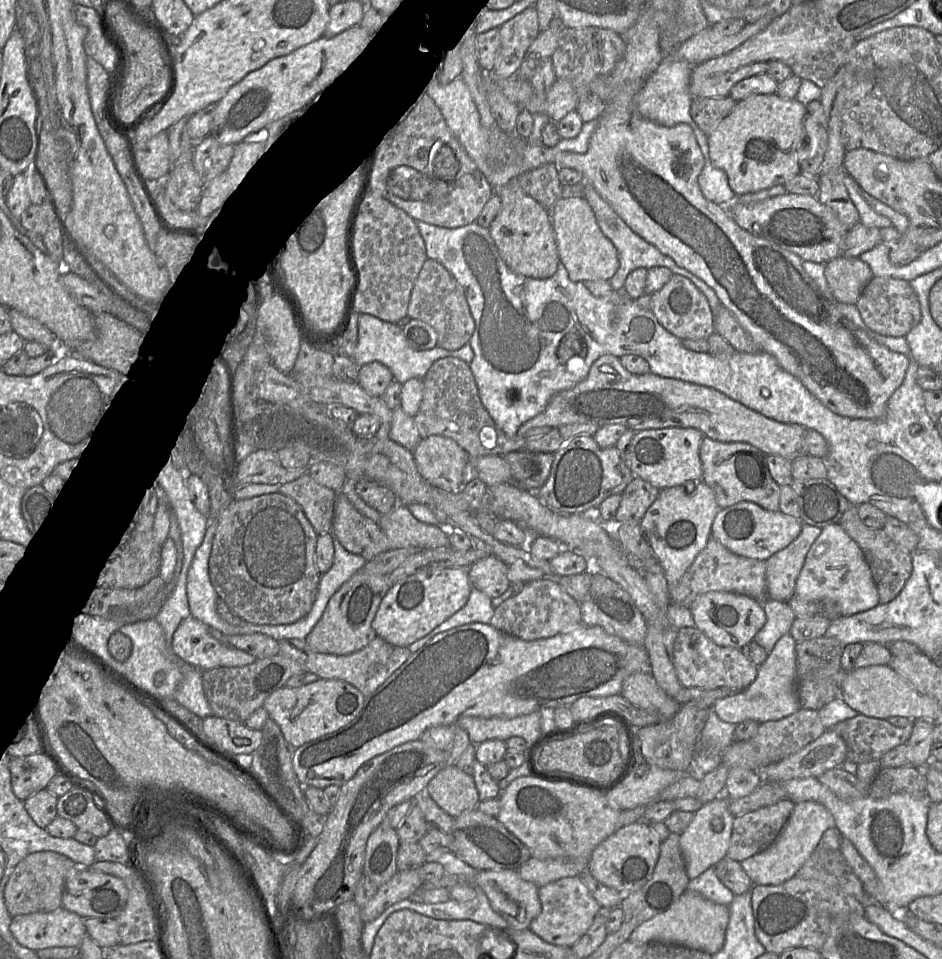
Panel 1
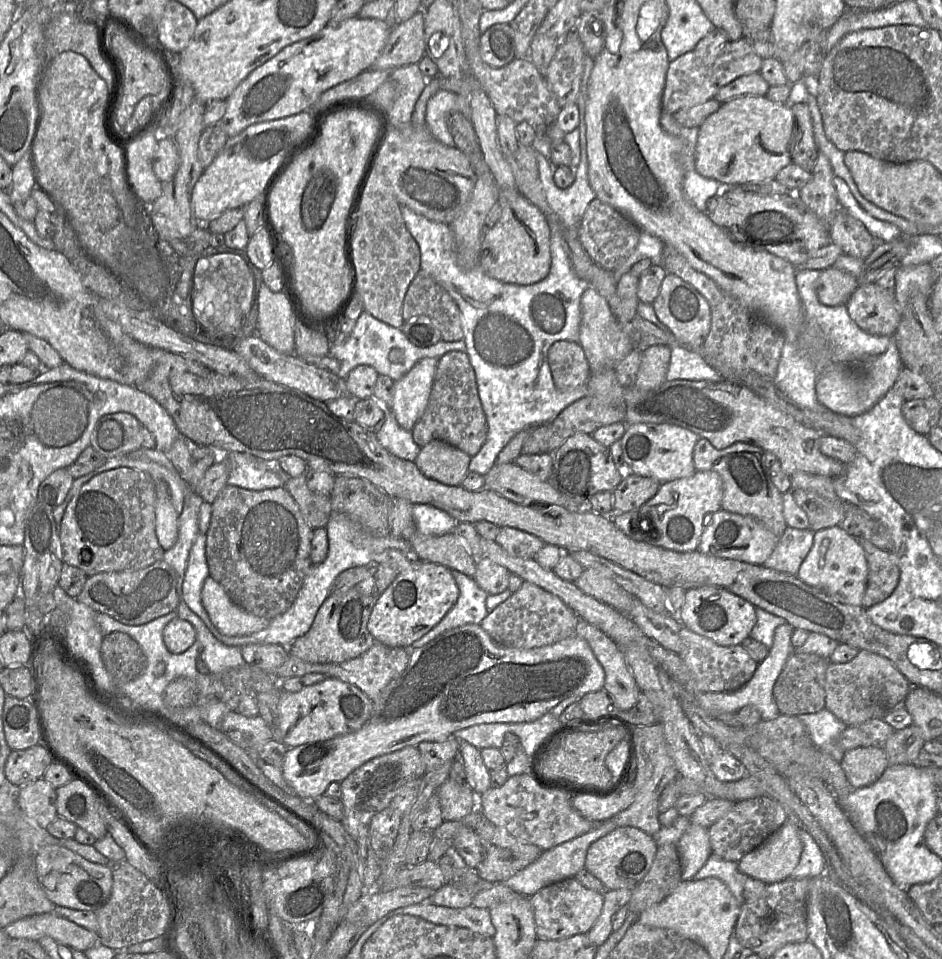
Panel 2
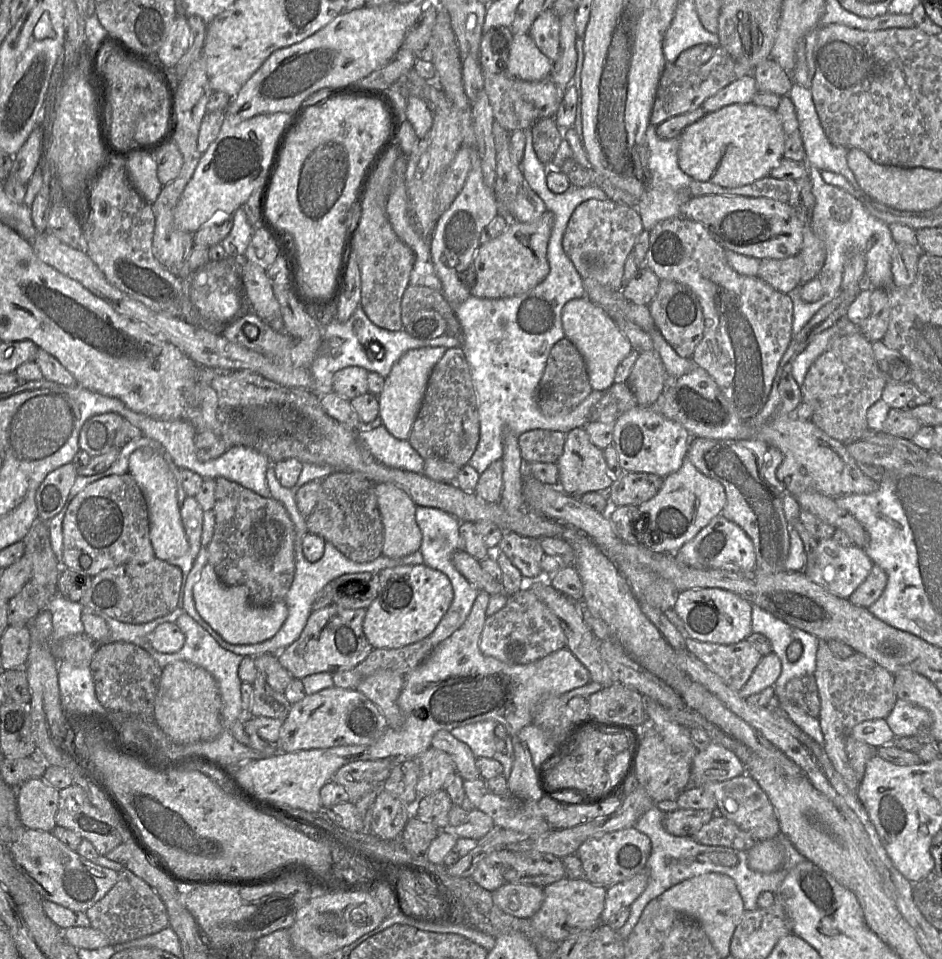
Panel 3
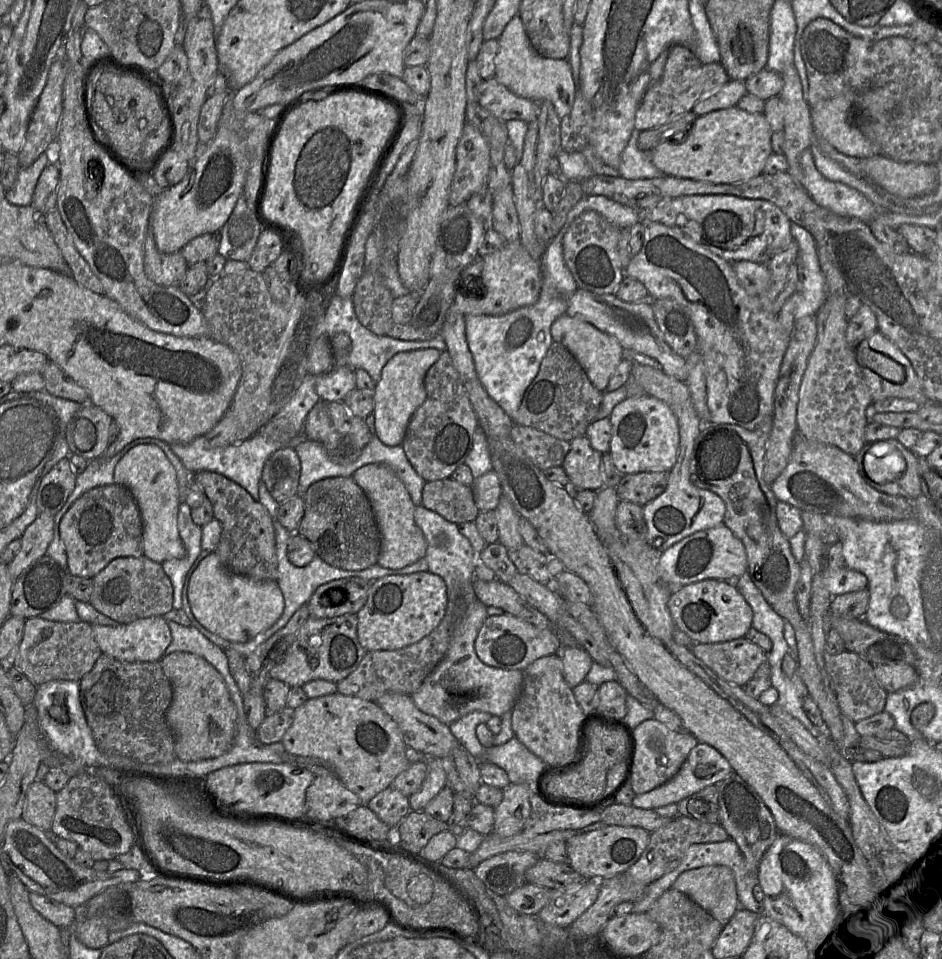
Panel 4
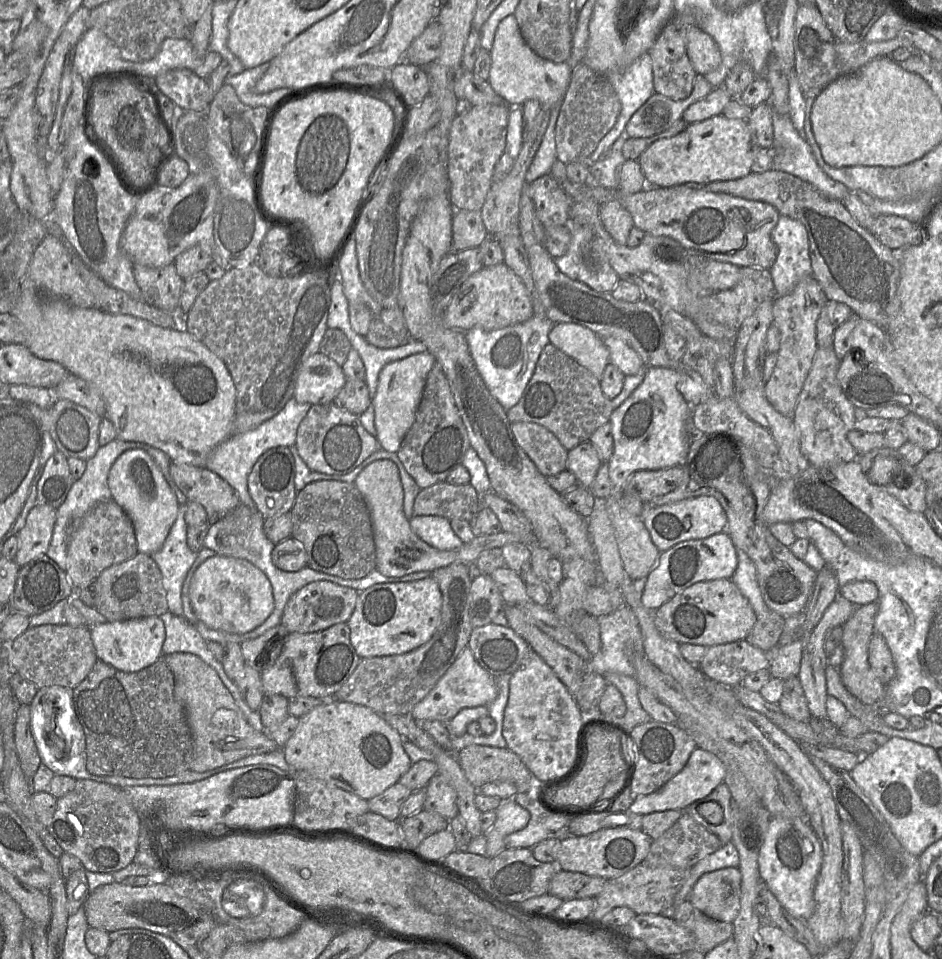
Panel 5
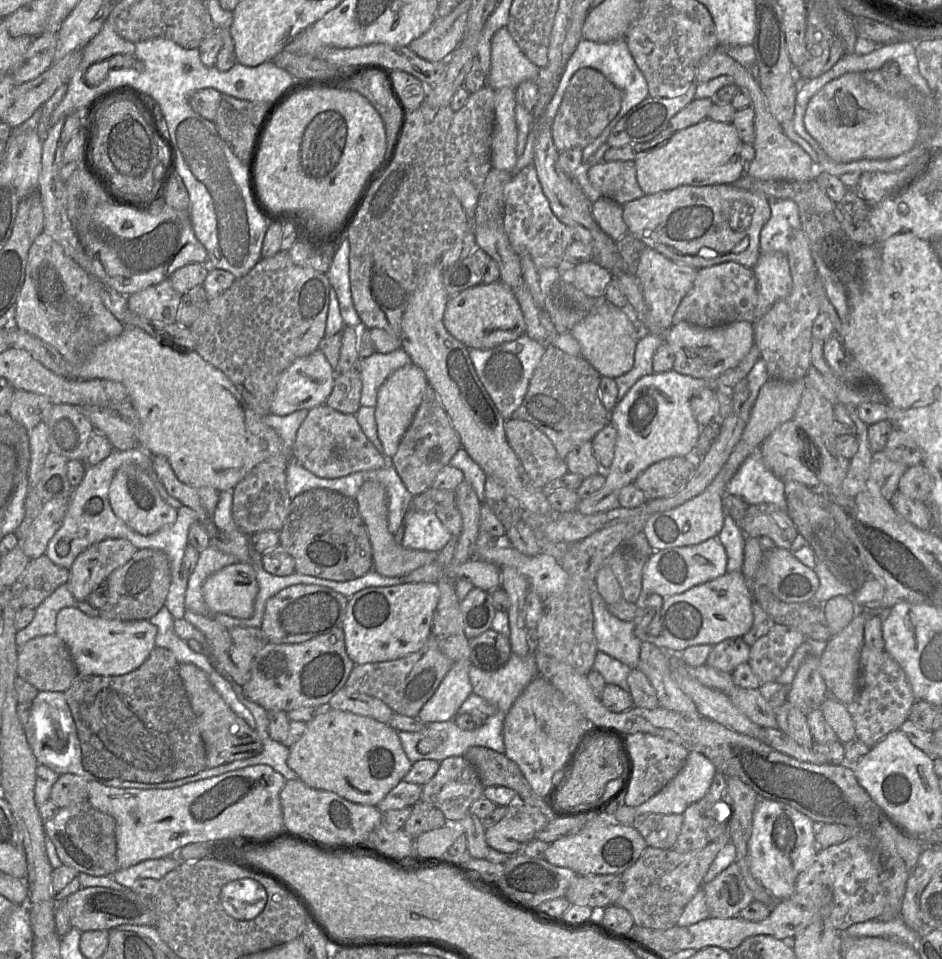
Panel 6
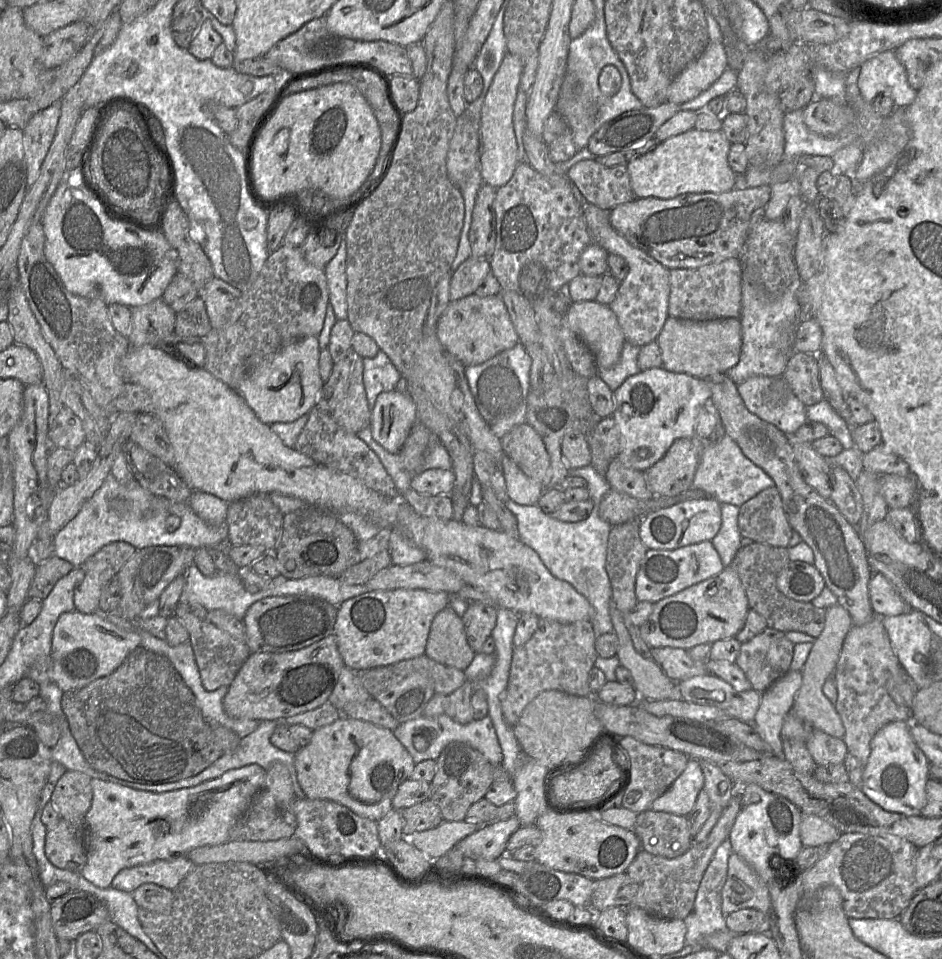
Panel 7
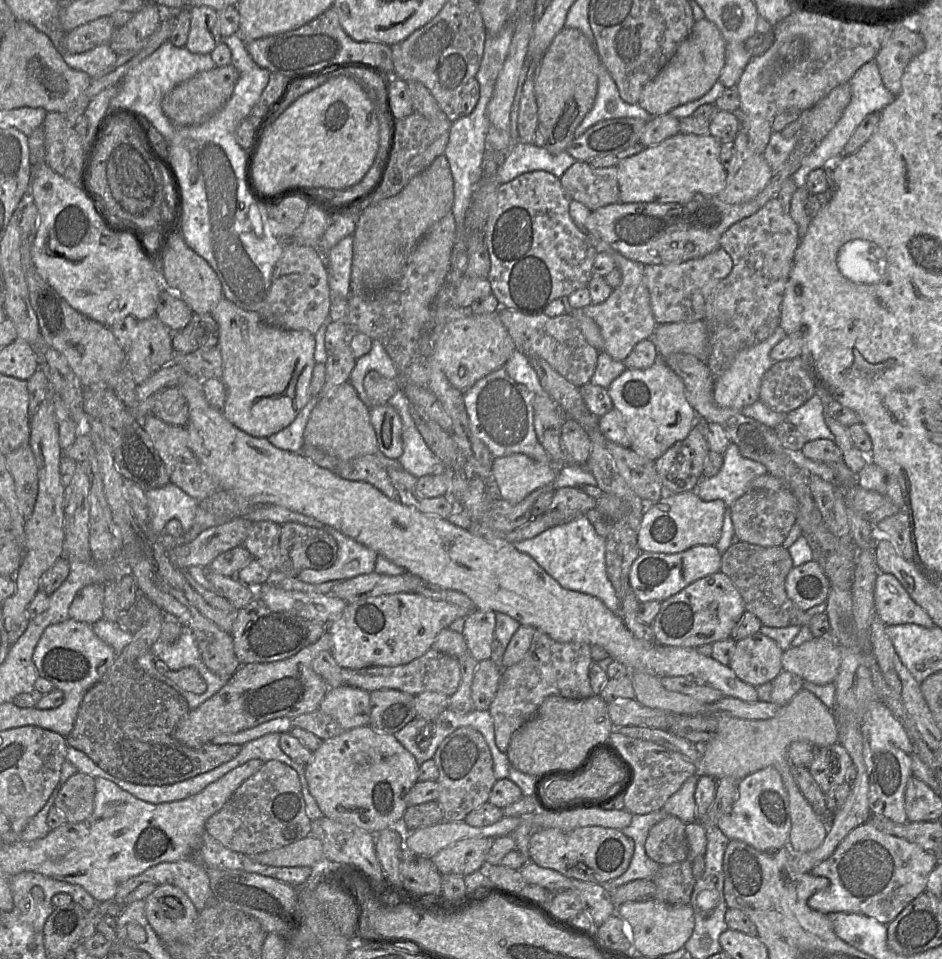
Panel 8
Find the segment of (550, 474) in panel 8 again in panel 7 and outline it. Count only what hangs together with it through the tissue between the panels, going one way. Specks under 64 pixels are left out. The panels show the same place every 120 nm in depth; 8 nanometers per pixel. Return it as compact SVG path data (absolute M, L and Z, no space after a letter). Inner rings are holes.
M507 454L502 457L502 468L508 497L521 505L538 506L544 493L542 484L525 475Z

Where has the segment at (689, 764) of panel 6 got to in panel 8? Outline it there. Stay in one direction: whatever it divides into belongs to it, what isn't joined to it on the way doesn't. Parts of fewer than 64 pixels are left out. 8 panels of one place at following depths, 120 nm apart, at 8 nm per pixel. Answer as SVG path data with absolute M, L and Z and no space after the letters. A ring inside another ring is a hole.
M698 774L689 777L672 796L670 796L662 809L668 815L674 815L684 823L696 821L695 789Z

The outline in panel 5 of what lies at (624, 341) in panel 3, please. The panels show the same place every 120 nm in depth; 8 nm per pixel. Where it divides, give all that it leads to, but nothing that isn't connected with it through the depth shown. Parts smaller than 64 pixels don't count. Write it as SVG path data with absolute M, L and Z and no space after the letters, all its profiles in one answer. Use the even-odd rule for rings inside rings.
M558 323L550 331L548 338L549 343L601 380L606 366L610 363L609 350L595 332L574 323Z

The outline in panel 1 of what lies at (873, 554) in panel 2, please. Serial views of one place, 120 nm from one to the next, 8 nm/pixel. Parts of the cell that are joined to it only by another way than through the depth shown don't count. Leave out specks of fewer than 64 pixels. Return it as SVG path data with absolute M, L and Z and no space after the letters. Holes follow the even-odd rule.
M850 505L839 521L839 525L859 545L870 567L879 594L879 604L886 604L895 599L904 588L912 573L912 553L900 549L883 529L871 529L860 519L858 507Z

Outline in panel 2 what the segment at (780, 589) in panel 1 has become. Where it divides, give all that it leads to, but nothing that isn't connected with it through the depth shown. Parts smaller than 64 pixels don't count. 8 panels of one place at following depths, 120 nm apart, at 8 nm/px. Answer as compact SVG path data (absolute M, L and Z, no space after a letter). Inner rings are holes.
M787 527L775 550L763 566L791 575L799 569L813 546L815 532Z

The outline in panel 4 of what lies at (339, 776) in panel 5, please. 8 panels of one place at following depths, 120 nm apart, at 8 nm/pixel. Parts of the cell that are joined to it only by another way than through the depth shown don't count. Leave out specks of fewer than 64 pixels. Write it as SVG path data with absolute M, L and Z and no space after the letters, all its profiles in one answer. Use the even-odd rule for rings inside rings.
M337 692L308 699L293 710L292 715L293 722L281 740L285 750L293 755L316 757L328 762L340 782L359 797L362 806L366 806L376 794L389 787L394 778L410 765L405 755L406 745L397 724L376 702Z

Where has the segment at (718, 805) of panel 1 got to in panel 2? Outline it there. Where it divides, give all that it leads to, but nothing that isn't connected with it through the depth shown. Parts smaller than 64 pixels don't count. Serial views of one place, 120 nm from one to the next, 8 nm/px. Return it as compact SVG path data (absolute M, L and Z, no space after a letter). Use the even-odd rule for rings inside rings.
M690 823L677 844L681 859L682 880L690 880L713 853L708 828Z

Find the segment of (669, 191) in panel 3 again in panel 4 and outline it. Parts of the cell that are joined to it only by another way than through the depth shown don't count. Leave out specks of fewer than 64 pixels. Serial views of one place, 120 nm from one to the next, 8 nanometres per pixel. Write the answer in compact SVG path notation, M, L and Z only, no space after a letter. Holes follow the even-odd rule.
M634 129L622 152L619 175L627 180L644 180L665 176L652 162L650 151L638 148L640 131Z

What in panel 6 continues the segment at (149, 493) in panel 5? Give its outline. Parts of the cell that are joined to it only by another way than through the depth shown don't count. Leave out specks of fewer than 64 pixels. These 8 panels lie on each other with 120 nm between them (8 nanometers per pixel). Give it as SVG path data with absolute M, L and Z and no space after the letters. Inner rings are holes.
M124 464L117 470L109 486L108 498L115 515L142 535L153 534L177 519L177 509L162 499L148 472L137 464Z

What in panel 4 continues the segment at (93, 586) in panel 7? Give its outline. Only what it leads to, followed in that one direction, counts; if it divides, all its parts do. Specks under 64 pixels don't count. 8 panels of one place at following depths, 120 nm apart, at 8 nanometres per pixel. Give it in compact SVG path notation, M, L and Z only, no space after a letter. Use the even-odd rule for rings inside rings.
M120 484L97 486L74 501L59 526L70 575L94 578L118 557L144 556L143 524L138 505L128 488Z

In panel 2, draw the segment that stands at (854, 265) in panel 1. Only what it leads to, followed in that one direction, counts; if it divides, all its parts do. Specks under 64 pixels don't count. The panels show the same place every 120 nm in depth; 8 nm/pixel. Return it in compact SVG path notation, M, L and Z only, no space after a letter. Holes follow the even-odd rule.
M832 266L822 270L816 280L817 298L826 306L846 305L858 287L856 276Z

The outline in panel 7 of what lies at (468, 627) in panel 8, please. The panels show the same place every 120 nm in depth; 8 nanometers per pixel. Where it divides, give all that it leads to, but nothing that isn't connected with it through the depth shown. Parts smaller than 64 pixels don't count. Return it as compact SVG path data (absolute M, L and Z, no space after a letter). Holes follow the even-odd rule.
M469 603L462 616L468 643L475 653L480 653L484 642L492 633L496 625L497 609L481 603Z

